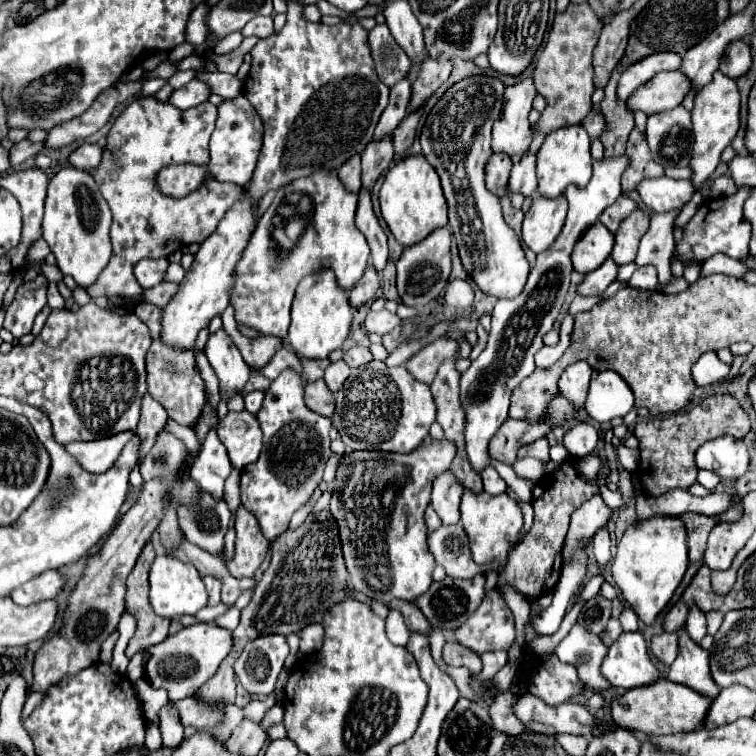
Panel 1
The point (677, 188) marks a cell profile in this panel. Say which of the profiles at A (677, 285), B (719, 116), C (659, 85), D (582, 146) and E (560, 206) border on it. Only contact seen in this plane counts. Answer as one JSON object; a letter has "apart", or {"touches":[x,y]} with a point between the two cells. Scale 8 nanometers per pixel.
{"A":"apart","B":{"touches":[691,185]},"C":"apart","D":"apart","E":"apart"}

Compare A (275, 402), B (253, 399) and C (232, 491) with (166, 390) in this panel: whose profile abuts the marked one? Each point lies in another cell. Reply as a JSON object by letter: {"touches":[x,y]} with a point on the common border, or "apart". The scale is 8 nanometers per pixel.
{"A":"apart","B":"apart","C":"apart"}

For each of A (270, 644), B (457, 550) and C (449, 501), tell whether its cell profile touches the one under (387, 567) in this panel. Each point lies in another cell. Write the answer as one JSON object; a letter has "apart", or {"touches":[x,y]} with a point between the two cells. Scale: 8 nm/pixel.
{"A":"apart","B":{"touches":[430,549]},"C":{"touches":[432,483]}}

